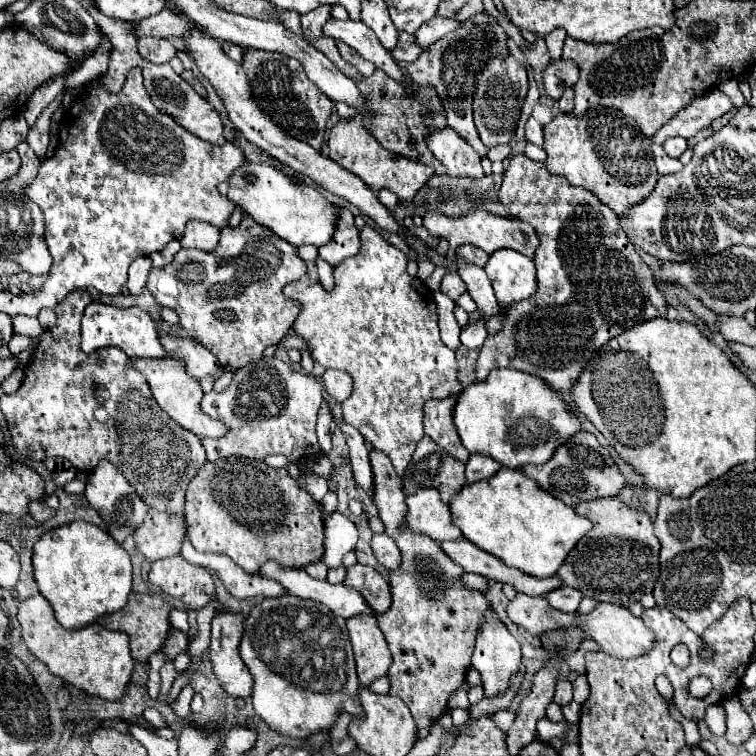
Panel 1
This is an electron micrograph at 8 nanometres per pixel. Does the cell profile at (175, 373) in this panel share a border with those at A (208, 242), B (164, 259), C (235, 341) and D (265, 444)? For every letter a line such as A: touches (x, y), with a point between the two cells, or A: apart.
A: apart
B: apart
C: apart
D: touches (212, 418)

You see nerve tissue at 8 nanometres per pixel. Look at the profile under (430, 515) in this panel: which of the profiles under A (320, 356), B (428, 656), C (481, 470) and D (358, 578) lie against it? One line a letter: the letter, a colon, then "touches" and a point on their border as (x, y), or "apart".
A: apart
B: touches (412, 531)
C: apart
D: apart

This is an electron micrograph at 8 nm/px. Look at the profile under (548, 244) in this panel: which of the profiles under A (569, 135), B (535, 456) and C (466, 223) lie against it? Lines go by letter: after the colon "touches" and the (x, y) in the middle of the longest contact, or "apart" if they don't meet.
A: touches (582, 188)
B: touches (519, 371)
C: touches (534, 228)

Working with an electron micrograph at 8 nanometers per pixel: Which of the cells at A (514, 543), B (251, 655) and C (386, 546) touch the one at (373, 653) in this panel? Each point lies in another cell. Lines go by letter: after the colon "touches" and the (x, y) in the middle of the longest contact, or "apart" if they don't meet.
A: apart
B: touches (353, 653)
C: apart

